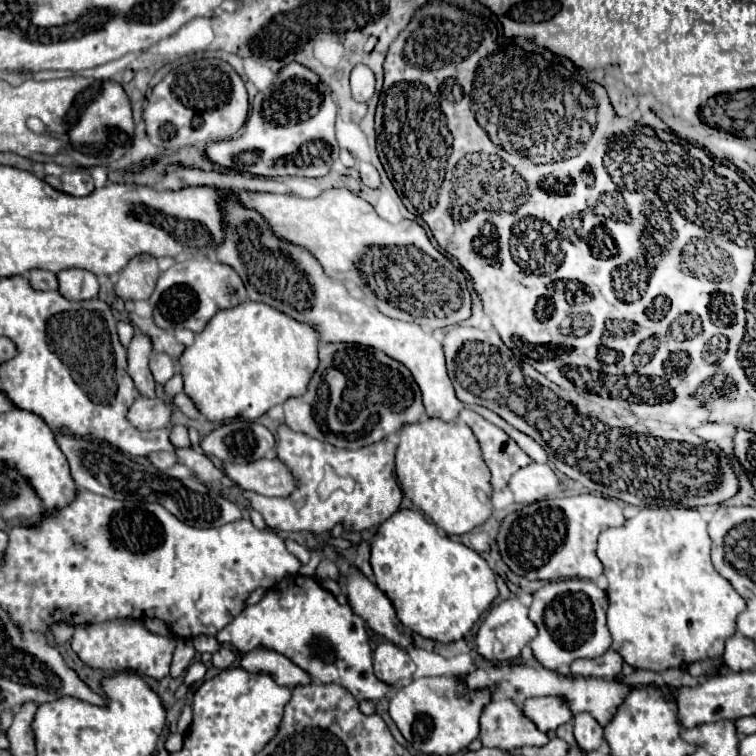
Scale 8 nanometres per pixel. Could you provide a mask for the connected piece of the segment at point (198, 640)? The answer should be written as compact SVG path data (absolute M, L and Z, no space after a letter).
M200 635L192 639L192 643L199 653L215 653L219 648L220 644L216 640L215 637L212 636L206 636L206 635Z

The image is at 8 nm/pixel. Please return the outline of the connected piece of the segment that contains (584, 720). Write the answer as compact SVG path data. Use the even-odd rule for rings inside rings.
M577 713L573 725L575 741L585 751L595 751L603 743L603 727L591 717L591 713Z

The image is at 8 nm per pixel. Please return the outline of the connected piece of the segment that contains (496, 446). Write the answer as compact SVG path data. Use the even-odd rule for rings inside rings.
M463 409L459 413L459 419L471 427L471 431L475 433L475 437L479 441L483 459L491 471L493 491L505 489L511 475L517 469L531 463L531 457L527 457L527 453L523 449L519 449L519 445L503 429L489 423L475 411Z

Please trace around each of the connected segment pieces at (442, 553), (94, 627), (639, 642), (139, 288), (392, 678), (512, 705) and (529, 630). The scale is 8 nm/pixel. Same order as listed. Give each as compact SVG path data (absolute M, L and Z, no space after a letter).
M399 509L379 527L371 541L371 567L377 587L391 599L399 621L413 633L441 643L459 641L469 633L497 597L495 575L487 561L463 543L441 535L415 509Z
M115 619L115 621L103 621L103 623L87 623L77 625L75 633L71 637L71 649L79 655L79 659L95 667L103 673L121 673L125 669L135 671L137 675L147 675L151 679L163 679L169 675L171 657L177 645L175 635L157 635L151 633L141 619Z
M643 507L623 527L607 529L599 535L597 557L609 581L607 627L613 635L613 649L633 669L649 669L655 673L673 667L683 669L695 661L721 655L725 641L735 635L735 619L745 609L745 599L715 571L709 551L711 539L707 535L707 523L697 509L687 507Z
M149 253L133 257L127 267L119 273L119 281L115 285L115 293L123 299L139 301L149 299L155 291L155 281L159 277L157 259Z
M381 643L373 655L373 669L379 681L395 685L413 677L415 663L399 645Z
M495 697L481 715L481 743L501 751L513 751L525 745L545 745L549 737L535 729L529 717L523 717L521 705L509 697Z
M507 599L503 603L499 603L497 607L491 607L491 611L487 613L485 621L481 623L479 631L477 631L477 653L485 659L485 661L511 661L517 659L521 649L537 635L537 627L533 621L529 621L527 617L527 607L521 605L517 599Z

